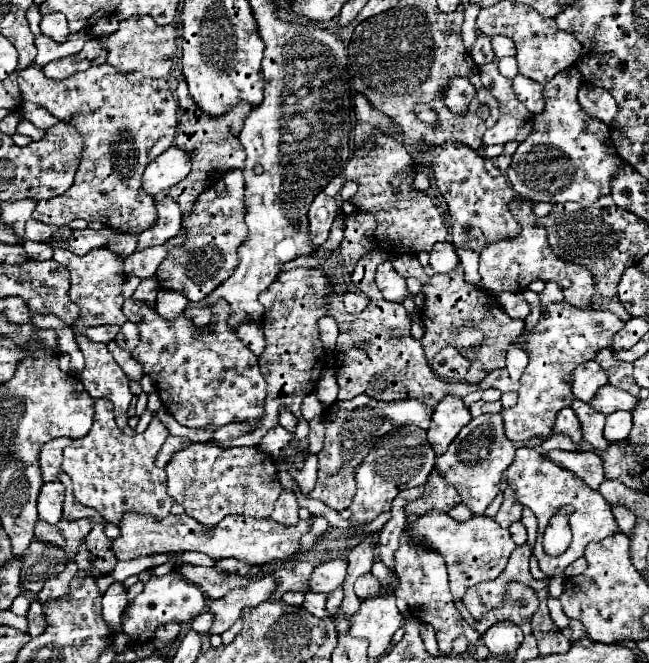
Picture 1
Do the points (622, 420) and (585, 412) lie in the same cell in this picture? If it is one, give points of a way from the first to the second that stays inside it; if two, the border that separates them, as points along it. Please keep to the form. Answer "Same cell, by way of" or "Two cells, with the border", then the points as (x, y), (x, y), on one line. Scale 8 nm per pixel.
Two cells, with the border (605, 416), (605, 426), (603, 435), (606, 437), (606, 440), (608, 440), (608, 442), (610, 443)

